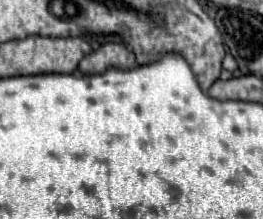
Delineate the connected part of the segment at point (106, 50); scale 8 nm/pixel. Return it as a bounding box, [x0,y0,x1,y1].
[78,43,136,75]

